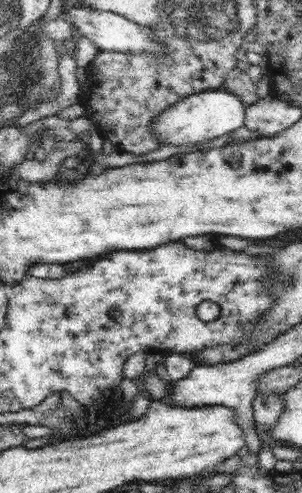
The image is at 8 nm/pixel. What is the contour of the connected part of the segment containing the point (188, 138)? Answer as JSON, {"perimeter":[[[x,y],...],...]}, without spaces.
{"perimeter":[[[224,90],[200,91],[200,94],[187,94],[183,99],[165,106],[150,122],[148,131],[156,141],[157,147],[172,146],[172,148],[183,148],[188,152],[194,146],[210,144],[221,136],[228,135],[245,122],[245,104],[233,94]]]}

